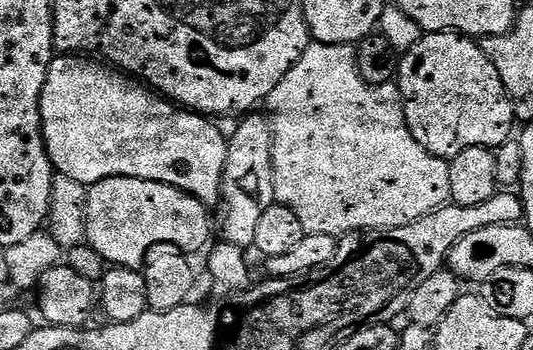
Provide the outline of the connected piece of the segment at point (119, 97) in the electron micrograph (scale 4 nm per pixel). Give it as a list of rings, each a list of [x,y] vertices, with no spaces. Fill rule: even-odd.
[[[85,55],[54,56],[53,62],[49,64],[47,79],[43,83],[43,95],[41,96],[41,130],[45,136],[45,146],[49,152],[49,158],[53,164],[53,168],[60,176],[66,177],[67,179],[75,179],[80,185],[86,187],[99,183],[103,179],[111,179],[112,177],[134,177],[135,179],[147,179],[155,183],[167,183],[179,191],[190,193],[192,197],[199,199],[207,206],[220,206],[221,180],[223,179],[223,169],[227,163],[229,143],[226,134],[221,134],[213,125],[216,124],[210,118],[178,107],[174,102],[146,87],[140,80],[134,79],[118,71],[116,68],[102,63],[100,60],[90,59]]]

